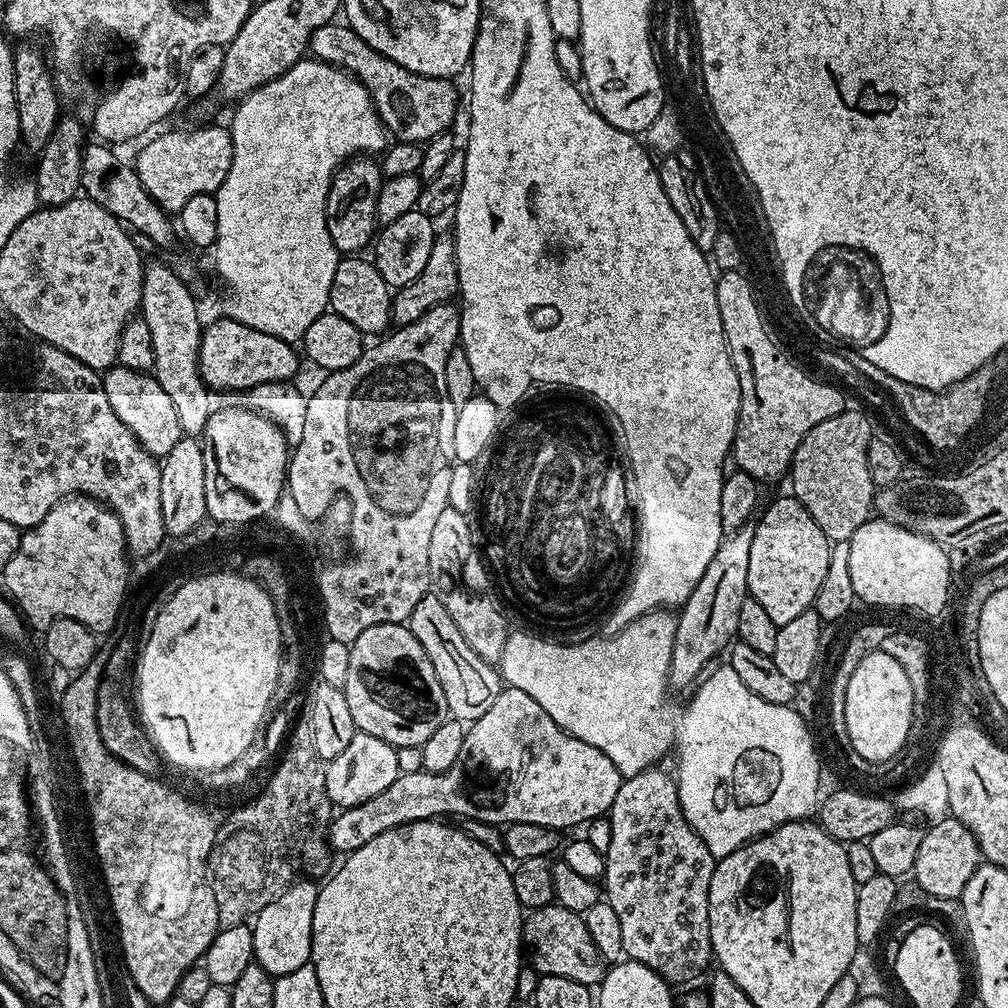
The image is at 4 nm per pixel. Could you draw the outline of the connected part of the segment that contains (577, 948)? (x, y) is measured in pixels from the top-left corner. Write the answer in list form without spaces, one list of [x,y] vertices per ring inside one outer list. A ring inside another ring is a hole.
[[[555,902],[531,909],[525,915],[522,948],[527,963],[540,976],[574,978],[574,982],[599,986],[608,973],[609,965],[602,954],[598,954],[598,946],[594,946],[594,938],[590,938],[590,930],[586,930],[583,915],[566,910]]]

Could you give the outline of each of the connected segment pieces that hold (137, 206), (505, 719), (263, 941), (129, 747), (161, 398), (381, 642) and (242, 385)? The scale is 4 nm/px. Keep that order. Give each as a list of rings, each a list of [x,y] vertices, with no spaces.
[[[102,142],[89,143],[84,150],[82,170],[80,171],[81,191],[85,197],[92,200],[98,205],[102,206],[110,214],[114,214],[116,220],[132,229],[135,233],[148,236],[153,247],[170,248],[178,240],[178,230],[175,223],[170,222],[171,217],[160,204],[154,202],[149,196],[149,192],[142,186],[141,180],[138,178],[135,169],[128,163],[128,165],[115,153],[109,145]]]
[[[509,686],[501,687],[498,698],[494,698],[494,706],[482,714],[482,718],[471,721],[467,725],[462,754],[458,754],[458,762],[445,772],[401,772],[398,779],[390,782],[382,794],[374,798],[366,798],[353,808],[337,811],[328,825],[328,842],[340,854],[358,850],[358,846],[366,846],[370,838],[378,838],[386,830],[394,830],[403,824],[419,820],[435,820],[443,817],[443,812],[460,818],[474,818],[482,822],[490,822],[497,826],[507,826],[518,822],[534,822],[534,826],[546,826],[557,830],[572,828],[575,824],[587,825],[596,817],[611,813],[614,794],[620,789],[621,775],[619,770],[602,754],[602,750],[594,750],[590,742],[582,742],[562,729],[522,690]]]
[[[301,878],[285,890],[270,906],[266,906],[251,925],[255,963],[262,966],[272,977],[285,976],[312,958],[312,927],[318,884],[315,879]]]
[[[132,636],[119,637],[114,650],[106,658],[104,673],[98,686],[96,699],[96,717],[98,718],[98,734],[102,734],[102,746],[114,754],[126,766],[134,766],[147,776],[159,777],[162,757],[152,737],[148,735],[143,724],[138,719],[137,709],[134,707],[134,665],[138,660],[138,640]]]
[[[113,366],[103,373],[102,383],[114,414],[122,418],[124,425],[135,434],[140,445],[151,456],[163,458],[170,454],[170,450],[174,450],[175,444],[182,438],[178,410],[174,410],[174,402],[170,402],[170,397],[166,395],[166,390],[162,390],[155,375]]]
[[[407,623],[370,626],[370,630],[362,630],[362,634],[358,634],[358,638],[350,646],[350,666],[343,689],[346,702],[350,706],[350,714],[354,717],[356,731],[382,738],[382,742],[395,749],[419,748],[450,716],[446,706],[446,694],[442,694],[438,674],[434,674],[434,666],[430,666],[426,650],[422,650],[418,638],[414,638]]]
[[[231,318],[216,320],[203,329],[200,337],[200,377],[209,389],[239,394],[259,384],[291,381],[300,368],[301,357],[291,343],[274,334],[262,334]]]

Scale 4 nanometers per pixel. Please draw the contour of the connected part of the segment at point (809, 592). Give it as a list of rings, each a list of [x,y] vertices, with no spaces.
[[[791,494],[778,497],[762,512],[755,521],[754,538],[750,542],[748,595],[753,596],[779,626],[815,605],[818,586],[822,586],[826,566],[830,566],[832,544],[826,534],[822,534],[818,522],[810,518],[806,506]]]

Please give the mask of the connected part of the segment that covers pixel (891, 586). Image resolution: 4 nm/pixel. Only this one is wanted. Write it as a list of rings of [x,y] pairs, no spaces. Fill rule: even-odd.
[[[870,518],[848,539],[850,546],[850,578],[854,581],[857,601],[877,604],[880,608],[906,608],[914,612],[917,608],[925,608],[925,615],[930,612],[945,611],[950,604],[948,587],[954,581],[952,564],[944,553],[945,545],[938,540],[931,540],[917,532],[906,530],[889,520]]]

